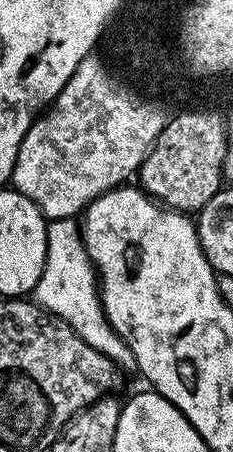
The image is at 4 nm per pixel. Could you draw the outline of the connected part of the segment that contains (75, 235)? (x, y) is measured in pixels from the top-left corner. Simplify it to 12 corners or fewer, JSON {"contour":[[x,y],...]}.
{"contour":[[71,218],[48,223],[38,306],[122,371],[137,370],[111,328],[99,275]]}

